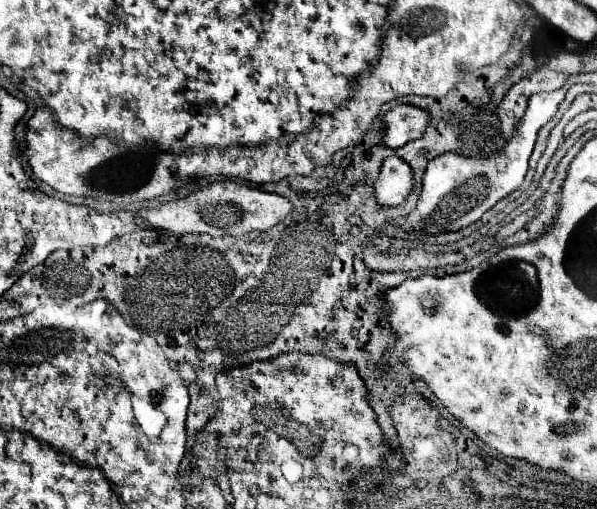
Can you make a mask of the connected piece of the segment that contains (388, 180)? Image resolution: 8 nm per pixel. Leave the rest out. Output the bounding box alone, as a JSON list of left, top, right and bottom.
[374,156,412,206]

